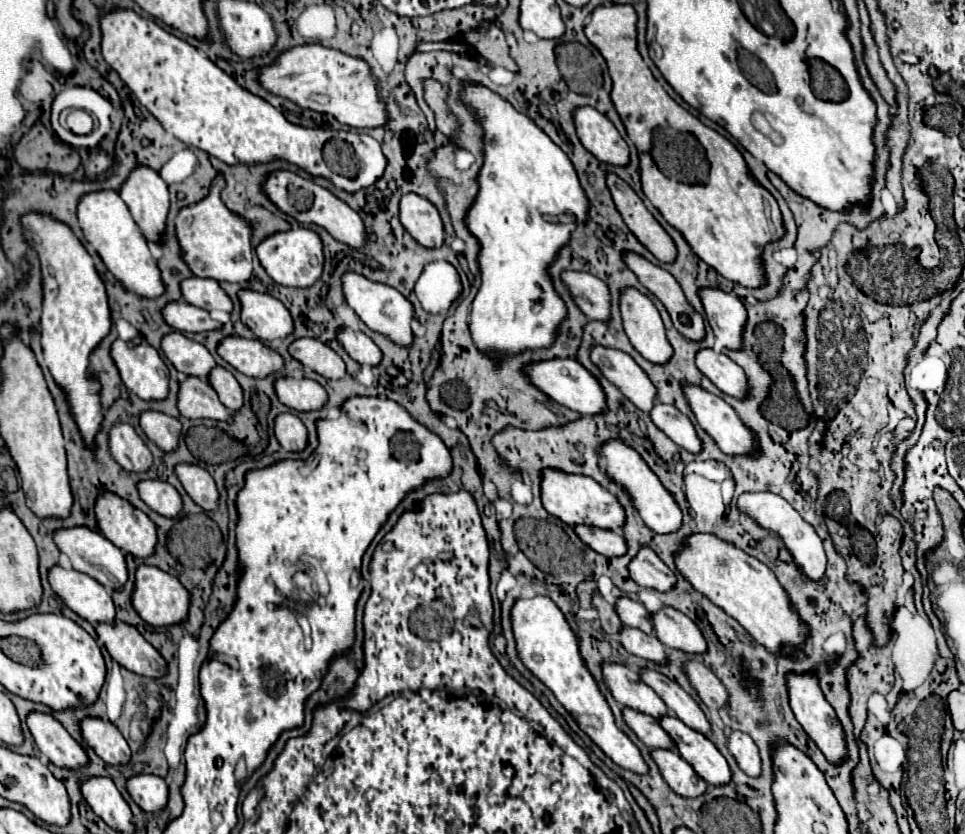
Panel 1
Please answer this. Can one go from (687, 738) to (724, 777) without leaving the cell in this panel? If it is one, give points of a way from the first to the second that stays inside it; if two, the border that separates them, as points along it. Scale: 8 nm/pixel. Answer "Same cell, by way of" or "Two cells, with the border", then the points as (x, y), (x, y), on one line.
Same cell, by way of (695, 742), (709, 768)

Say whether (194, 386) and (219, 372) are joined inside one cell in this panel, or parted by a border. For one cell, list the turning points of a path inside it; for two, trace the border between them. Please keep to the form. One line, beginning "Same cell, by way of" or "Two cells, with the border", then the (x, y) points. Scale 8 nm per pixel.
Two cells, with the border (205, 378), (212, 386), (212, 389), (218, 394), (222, 405), (233, 412)

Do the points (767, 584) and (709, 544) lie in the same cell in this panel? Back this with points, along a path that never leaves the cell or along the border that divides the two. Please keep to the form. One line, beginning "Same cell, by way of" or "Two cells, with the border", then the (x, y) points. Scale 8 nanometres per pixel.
Same cell, by way of (734, 574)

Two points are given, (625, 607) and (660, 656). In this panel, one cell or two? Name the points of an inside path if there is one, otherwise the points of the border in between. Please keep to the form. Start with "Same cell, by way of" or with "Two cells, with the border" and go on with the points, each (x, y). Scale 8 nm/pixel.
Two cells, with the border (623, 626), (635, 627), (641, 629), (642, 631), (644, 631), (644, 633), (647, 633), (648, 635), (654, 635)

